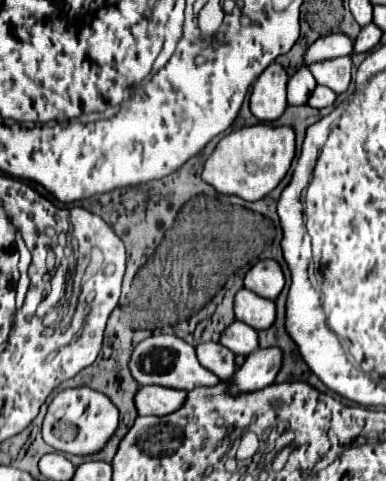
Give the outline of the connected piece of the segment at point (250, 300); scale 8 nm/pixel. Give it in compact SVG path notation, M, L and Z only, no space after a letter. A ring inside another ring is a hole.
M239 289L233 299L233 313L235 313L235 319L259 331L273 325L275 303L251 293L249 289Z

